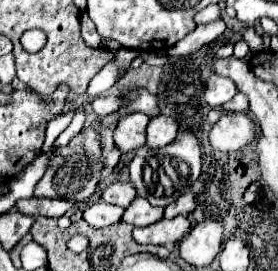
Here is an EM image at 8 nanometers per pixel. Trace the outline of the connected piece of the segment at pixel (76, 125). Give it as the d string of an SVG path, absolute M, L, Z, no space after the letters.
M81 105L81 107L75 109L75 115L73 115L71 125L69 125L69 127L59 135L59 139L55 141L55 147L59 147L59 145L67 145L69 139L71 139L75 133L79 133L79 131L83 129L83 123L85 123L85 107Z

